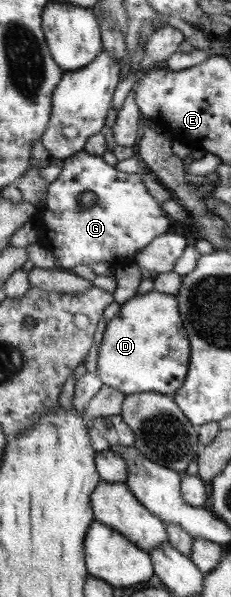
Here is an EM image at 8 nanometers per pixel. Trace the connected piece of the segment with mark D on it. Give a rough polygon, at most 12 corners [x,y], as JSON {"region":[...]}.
{"region":[[176,296],[129,298],[96,372],[122,394],[173,396],[188,372]]}

